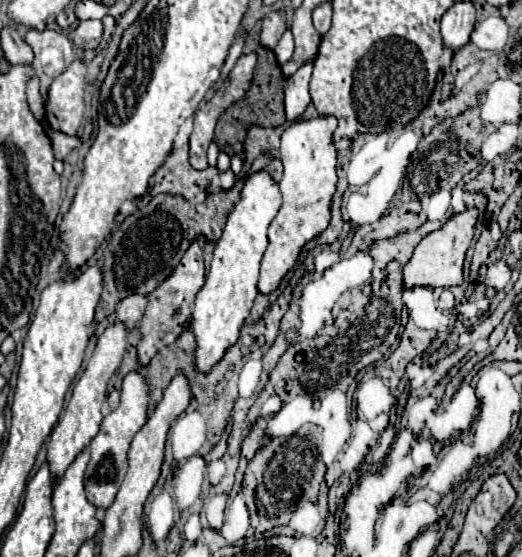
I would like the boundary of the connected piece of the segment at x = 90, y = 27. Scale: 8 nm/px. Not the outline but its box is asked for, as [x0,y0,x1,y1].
[72,20,102,50]

